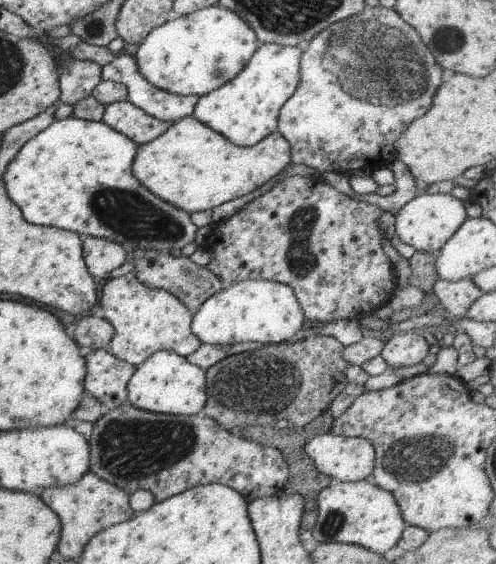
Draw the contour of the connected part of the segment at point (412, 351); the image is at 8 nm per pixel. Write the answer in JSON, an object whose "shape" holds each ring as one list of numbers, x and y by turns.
{"shape":[[415,331,394,334,381,349,379,355,391,367,413,366,421,362,428,353,428,345,423,336]]}

